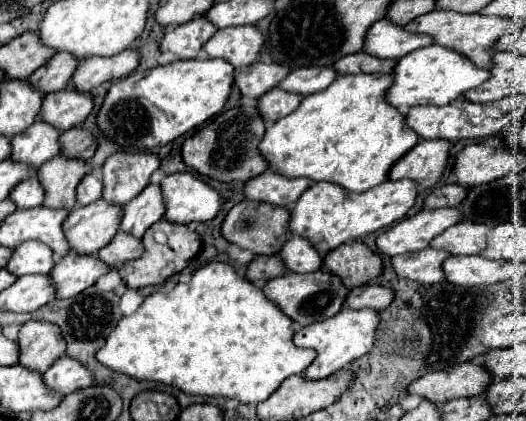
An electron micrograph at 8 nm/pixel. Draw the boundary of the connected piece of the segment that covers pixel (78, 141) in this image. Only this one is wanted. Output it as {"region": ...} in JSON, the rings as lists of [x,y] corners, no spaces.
{"region":[[[68,129],[68,131],[64,131],[60,135],[58,143],[60,143],[60,155],[68,157],[68,159],[88,161],[96,151],[94,137],[84,129]]]}

